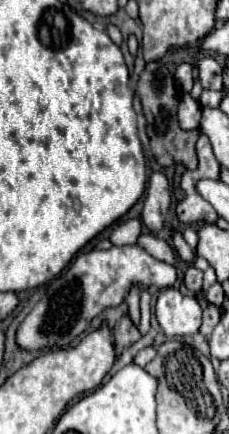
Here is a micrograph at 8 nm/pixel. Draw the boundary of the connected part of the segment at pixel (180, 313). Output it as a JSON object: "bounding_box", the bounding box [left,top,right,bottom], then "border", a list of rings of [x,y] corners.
{"bounding_box":[156,287,202,337],"border":[[[176,287],[162,289],[156,303],[156,319],[168,337],[194,335],[200,329],[202,309],[190,295],[182,295]]]}

